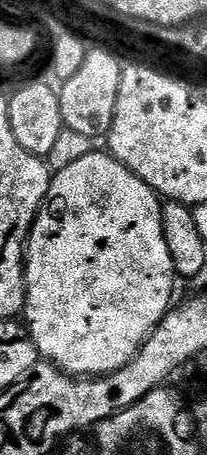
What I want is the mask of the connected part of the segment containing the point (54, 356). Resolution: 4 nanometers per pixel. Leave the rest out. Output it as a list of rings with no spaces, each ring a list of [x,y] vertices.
[[[103,149],[93,150],[89,153],[89,157],[81,157],[81,161],[54,172],[49,185],[49,193],[45,197],[43,206],[39,208],[39,214],[35,216],[31,234],[27,236],[25,274],[27,276],[27,301],[23,304],[22,318],[25,320],[27,334],[30,335],[35,348],[39,350],[40,356],[46,362],[55,364],[67,375],[80,377],[98,377],[121,369],[137,354],[143,342],[153,334],[157,325],[167,316],[173,306],[171,298],[175,295],[177,276],[173,257],[169,257],[169,245],[165,245],[163,203],[160,196],[156,195],[149,185],[145,185],[141,177],[134,175],[129,168],[121,165],[121,161],[117,161]]]

